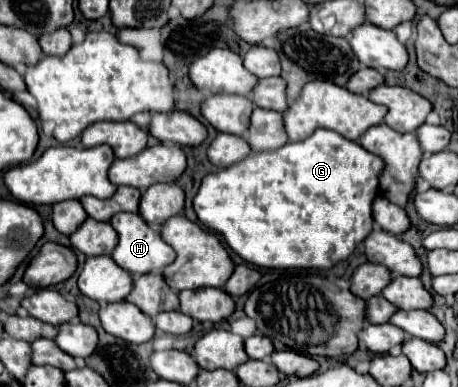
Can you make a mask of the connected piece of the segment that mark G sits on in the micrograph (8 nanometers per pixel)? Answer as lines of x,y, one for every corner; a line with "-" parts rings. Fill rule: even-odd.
317,129
311,137
307,137
305,141
297,141
297,143
287,143
275,151
263,151
263,153
253,153
247,159
221,169
217,173
209,173
201,187
199,193
193,199
193,209
199,217
199,221
209,227
211,231
217,231
225,243
239,255
243,257
247,263
253,263
257,267
265,267
265,269
331,269
333,265
347,261
349,255
355,251
355,247
373,231
373,215
371,215
371,205
375,201
375,197
379,195
379,177
383,171
385,163
383,159
379,159
377,155
371,155
369,151
365,151
359,143
345,139
339,133
333,133
329,129

